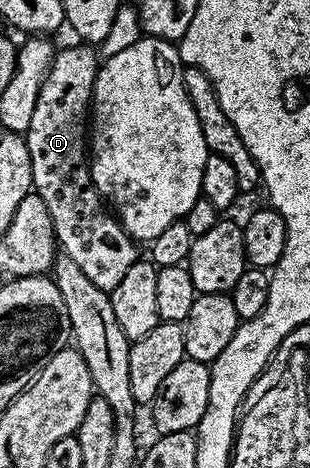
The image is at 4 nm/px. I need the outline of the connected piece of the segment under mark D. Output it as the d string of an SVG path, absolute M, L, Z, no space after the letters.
M73 44L77 45L71 46L70 49L58 48L54 52L51 67L45 71L45 78L39 87L39 99L35 99L35 115L31 115L31 127L23 136L27 151L31 155L33 189L41 196L43 203L47 203L47 211L51 211L53 233L57 236L60 252L75 259L83 275L87 275L87 279L91 279L95 287L111 291L119 283L119 279L123 279L123 275L127 275L127 271L139 260L139 245L125 232L121 222L110 212L101 194L91 184L87 160L87 122L91 117L99 57L89 50L92 48L84 44Z

